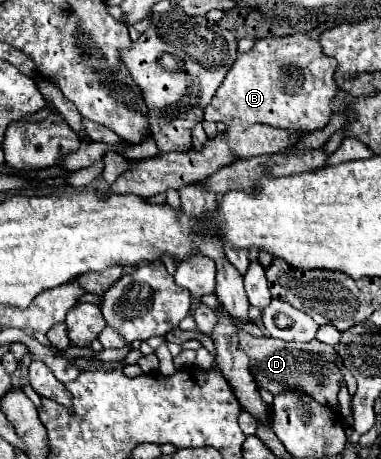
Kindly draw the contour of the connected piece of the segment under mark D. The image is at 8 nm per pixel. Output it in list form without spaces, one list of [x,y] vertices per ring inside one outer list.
[[[246,331],[238,333],[240,337],[240,349],[248,353],[250,357],[250,369],[260,389],[268,389],[272,395],[278,395],[284,389],[302,389],[308,395],[312,395],[320,405],[330,405],[332,409],[338,407],[338,389],[342,381],[342,373],[338,365],[334,363],[336,349],[332,345],[310,341],[310,343],[298,343],[298,341],[278,341],[272,337],[252,337]]]

